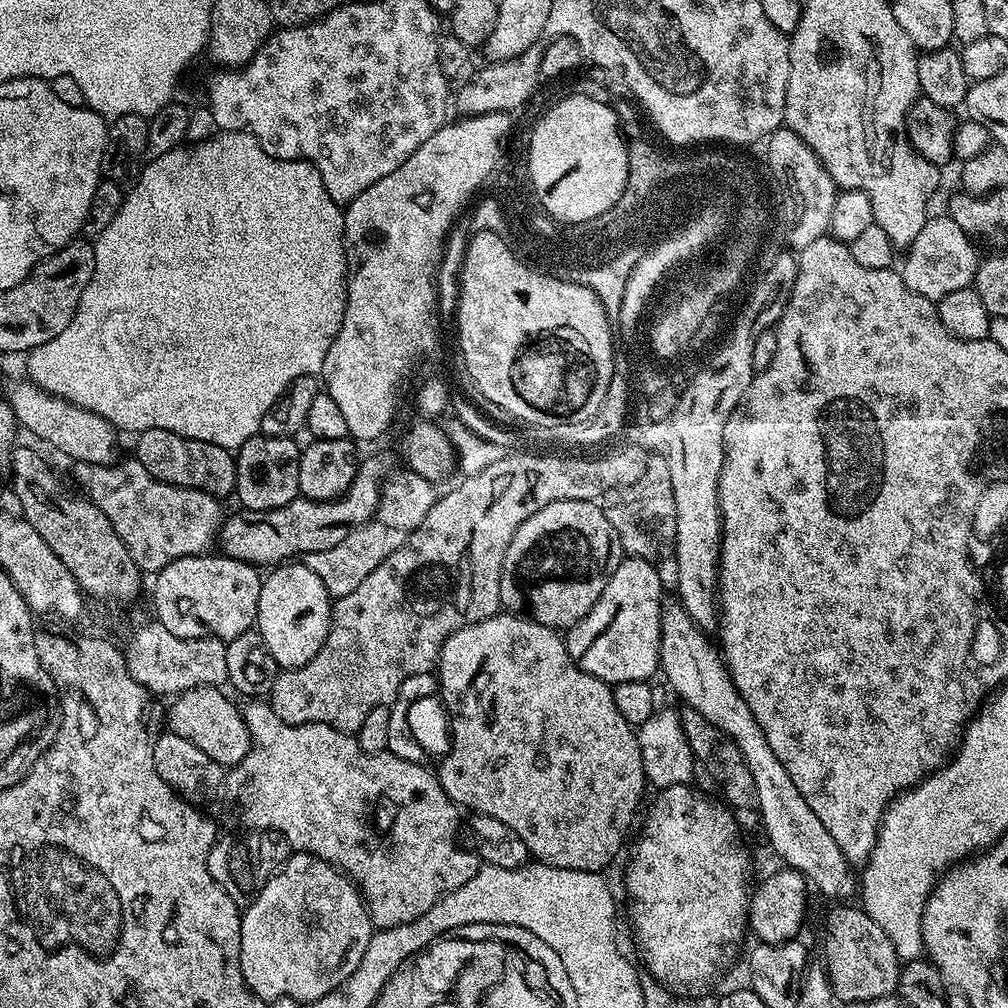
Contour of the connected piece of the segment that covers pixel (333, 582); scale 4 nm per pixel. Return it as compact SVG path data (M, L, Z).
M373 519L346 534L346 538L338 542L338 546L330 546L330 550L318 550L303 557L302 563L310 570L314 570L318 578L322 578L322 586L326 586L329 597L339 598L358 590L358 586L362 586L362 581L369 574L374 574L374 570L378 570L378 566L382 566L382 562L386 562L386 558L390 558L394 550L403 546L405 539L404 530L386 526L380 520Z

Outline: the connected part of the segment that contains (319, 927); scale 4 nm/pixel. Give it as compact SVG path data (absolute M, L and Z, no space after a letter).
M306 850L297 851L284 864L277 876L269 875L264 889L254 902L243 909L240 918L240 965L248 989L261 1000L271 1002L289 996L292 1000L311 1002L330 994L362 962L366 946L374 931L368 905L365 904L359 888L326 860L319 860Z

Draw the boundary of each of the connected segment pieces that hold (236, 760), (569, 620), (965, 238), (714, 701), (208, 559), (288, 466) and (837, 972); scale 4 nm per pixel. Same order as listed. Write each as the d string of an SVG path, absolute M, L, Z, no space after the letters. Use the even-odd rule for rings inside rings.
M205 686L179 693L171 701L173 704L168 712L166 728L178 738L194 742L194 746L214 758L214 762L222 766L235 766L242 762L242 758L246 758L252 746L252 739L244 721L243 711L239 707L235 708L220 692L223 691L219 687Z
M555 500L518 526L500 575L500 603L509 613L523 614L547 628L570 629L586 618L625 556L599 503Z
M933 215L918 230L918 236L908 245L903 253L904 265L898 268L900 277L911 292L933 302L946 298L946 294L954 294L954 290L962 290L973 283L976 276L978 255L973 237L954 222L951 215Z
M679 602L665 603L660 613L660 666L668 684L681 696L687 707L698 710L702 718L714 725L723 736L728 736L738 746L750 774L754 774L755 803L760 804L760 820L764 823L767 843L781 856L789 869L796 869L814 889L824 896L833 896L836 902L844 902L852 891L857 891L858 880L852 877L853 865L838 850L838 844L818 822L818 814L806 806L806 798L798 794L798 786L786 774L786 766L778 762L778 754L770 750L758 718L746 706L742 694L734 686L721 655L712 649L705 633L686 614Z
M223 554L212 555L183 556L155 573L156 589L152 592L152 600L156 603L155 619L170 622L172 633L178 638L201 640L207 636L216 636L219 640L227 642L238 634L249 631L256 623L261 573L256 573L259 571L244 560L235 560Z
M257 434L249 438L235 453L236 458L236 491L235 499L244 503L243 507L250 512L269 512L275 508L286 506L291 500L300 496L298 486L298 470L300 469L301 445L296 445L295 439L287 436L266 436Z
M836 906L836 909L824 920L824 961L822 967L828 973L832 990L837 1001L845 1000L849 1005L854 1002L866 1002L867 1000L883 1000L891 997L898 986L902 961L894 950L894 942L886 938L886 930L874 922L863 910L863 907L844 908L848 906Z

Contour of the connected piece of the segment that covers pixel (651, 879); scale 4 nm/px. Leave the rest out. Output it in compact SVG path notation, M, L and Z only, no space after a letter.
M688 784L661 788L655 795L644 833L628 864L632 928L636 931L636 944L644 959L643 967L658 983L677 997L684 997L687 992L704 995L712 988L720 968L741 955L740 943L749 927L750 852L747 847L744 849L740 828L732 817L733 809L727 803L711 800Z

